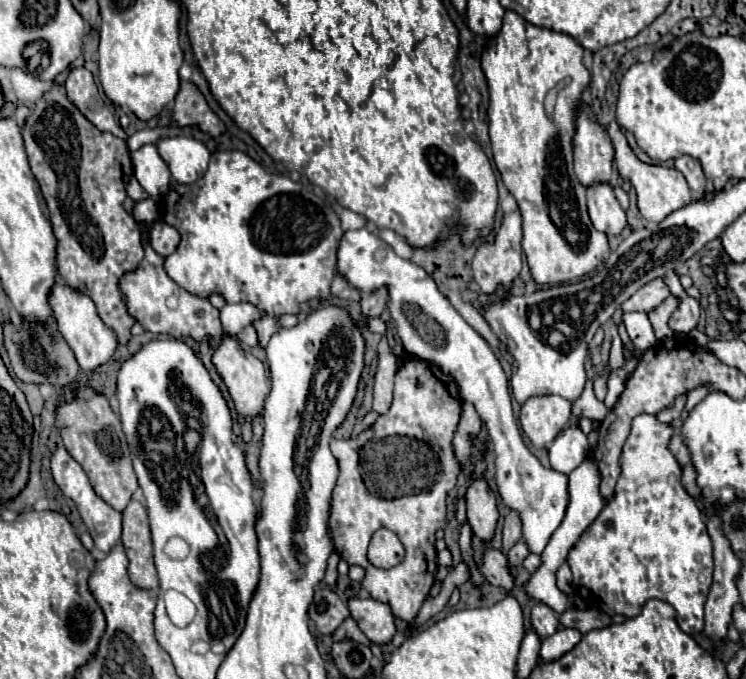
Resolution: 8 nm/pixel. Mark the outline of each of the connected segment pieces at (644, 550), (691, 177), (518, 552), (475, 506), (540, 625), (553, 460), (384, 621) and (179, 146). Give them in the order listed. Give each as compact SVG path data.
M642 414L632 422L632 432L624 444L620 458L622 474L616 484L614 500L604 506L594 524L582 534L572 552L568 564L572 568L574 592L586 600L586 606L610 616L624 614L628 618L638 616L648 600L664 600L676 610L676 624L686 634L698 634L704 628L704 602L712 584L712 540L708 540L702 512L680 484L680 466L668 452L668 440L674 434L670 424L660 424L656 416Z
M680 156L680 158L676 158L674 168L684 174L686 182L688 182L688 186L690 186L692 190L698 192L698 190L704 188L704 180L706 180L706 178L704 178L704 172L702 172L698 160L694 160L692 156Z
M518 540L510 550L508 550L508 562L510 566L516 566L516 564L522 564L526 560L526 556L530 554L528 550L528 544L524 540Z
M476 476L470 482L466 490L466 504L468 504L468 522L472 526L474 536L482 544L488 544L494 538L500 514L496 506L496 496L482 476Z
M536 604L532 608L530 622L532 622L532 630L540 638L548 638L548 636L552 636L558 630L558 614L546 604Z
M566 426L550 446L550 466L558 472L570 474L588 456L588 438L580 430Z
M350 598L348 610L350 610L350 616L358 622L358 628L374 644L390 642L392 636L396 634L394 616L388 604L374 598Z
M166 136L156 142L156 148L162 160L168 164L172 178L180 184L194 184L210 160L210 150L204 142L194 140L192 136Z

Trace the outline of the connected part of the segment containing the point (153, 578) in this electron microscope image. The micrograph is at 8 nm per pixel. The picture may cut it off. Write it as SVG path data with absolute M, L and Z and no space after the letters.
M132 500L128 508L124 510L122 520L122 544L126 550L126 556L130 560L128 574L130 580L144 590L156 590L160 586L154 558L152 558L152 538L150 538L150 522L146 508Z

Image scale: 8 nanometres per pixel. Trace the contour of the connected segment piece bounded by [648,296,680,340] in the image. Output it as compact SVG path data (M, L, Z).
M672 296L672 298L666 298L654 312L650 312L650 324L654 328L654 334L658 340L664 340L664 338L670 338L670 328L668 328L668 316L678 308L680 304L680 298Z

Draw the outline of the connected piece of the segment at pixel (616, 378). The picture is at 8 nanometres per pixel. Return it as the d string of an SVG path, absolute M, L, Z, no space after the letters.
M618 370L614 376L612 376L612 380L610 380L610 384L608 384L608 394L606 394L606 400L604 400L604 404L608 406L608 408L612 408L614 404L616 404L616 400L618 400L618 396L622 394L622 388L624 388L624 382L628 380L628 374L624 372L624 370Z

